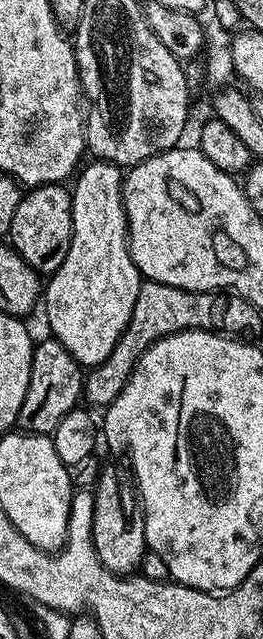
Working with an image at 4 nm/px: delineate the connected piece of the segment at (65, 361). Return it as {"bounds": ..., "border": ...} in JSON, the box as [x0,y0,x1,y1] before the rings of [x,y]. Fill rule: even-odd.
{"bounds":[16,339,83,434],"border":[[[38,339],[33,349],[31,362],[31,378],[27,386],[27,394],[23,398],[23,406],[17,415],[16,427],[22,432],[52,434],[59,422],[69,411],[76,409],[83,396],[83,368],[71,354],[67,354],[67,346],[58,340]]]}

